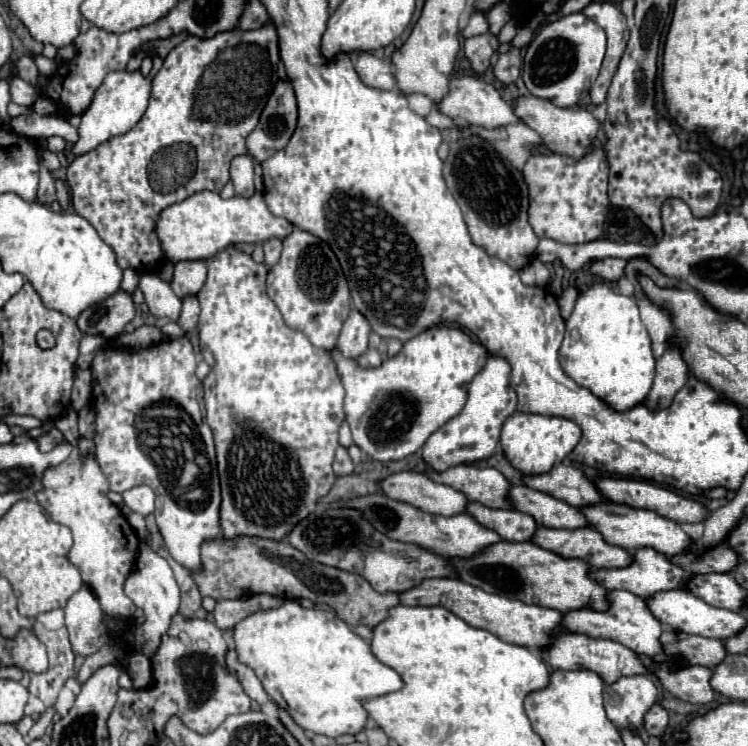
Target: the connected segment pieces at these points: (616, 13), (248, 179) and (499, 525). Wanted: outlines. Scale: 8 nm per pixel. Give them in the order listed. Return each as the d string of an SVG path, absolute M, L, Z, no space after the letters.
M592 1L590 5L586 5L582 9L582 13L592 19L594 23L598 23L606 37L608 37L608 49L606 49L606 57L600 69L600 75L590 91L590 99L594 105L604 103L606 99L606 91L610 87L610 81L618 69L620 57L626 49L626 39L628 39L628 27L626 27L626 17L622 15L620 7L610 3L610 1Z
M250 155L234 157L230 163L230 177L236 189L236 195L240 197L252 197L254 195L254 159Z
M470 503L468 513L488 529L494 529L504 541L530 541L538 529L534 517L516 509L490 509L482 503Z

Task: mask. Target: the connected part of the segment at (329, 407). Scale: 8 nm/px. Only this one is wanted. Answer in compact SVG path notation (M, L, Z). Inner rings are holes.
M226 247L206 259L206 267L208 279L198 291L202 307L198 329L200 353L210 365L210 373L204 379L204 405L218 455L222 537L248 535L282 541L316 509L318 499L336 481L332 461L338 449L338 427L344 421L344 387L330 353L314 347L306 335L290 329L266 295L266 265L252 261L250 255L234 247Z

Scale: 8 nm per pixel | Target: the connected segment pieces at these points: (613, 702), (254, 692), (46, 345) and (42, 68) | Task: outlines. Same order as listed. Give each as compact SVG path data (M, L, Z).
M646 675L622 677L604 689L604 707L618 729L640 729L644 715L658 701L658 689Z
M228 649L228 651L226 651L226 667L228 667L228 671L230 671L234 677L238 677L238 681L242 683L242 687L246 689L246 693L248 693L250 699L258 701L260 705L268 701L268 695L266 695L260 679L256 677L256 673L254 673L248 665L244 665L244 663L238 661L238 655L236 655L234 649Z
M42 329L38 335L36 335L36 345L42 347L42 349L50 349L56 345L56 339L54 335L48 331L48 329Z
M42 54L34 58L40 76L50 77L57 69L57 64L54 60L44 57Z

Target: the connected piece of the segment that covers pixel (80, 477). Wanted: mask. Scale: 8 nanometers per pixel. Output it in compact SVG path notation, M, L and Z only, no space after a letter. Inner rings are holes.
M74 447L72 455L58 465L58 469L48 469L44 473L42 485L44 489L36 495L38 503L54 521L70 527L74 543L68 551L68 561L80 569L84 583L100 601L102 611L112 619L132 617L136 605L124 595L124 581L134 569L140 541L124 513L108 499L110 487L94 455L82 455L80 449ZM56 505L64 505L64 509L60 511Z

